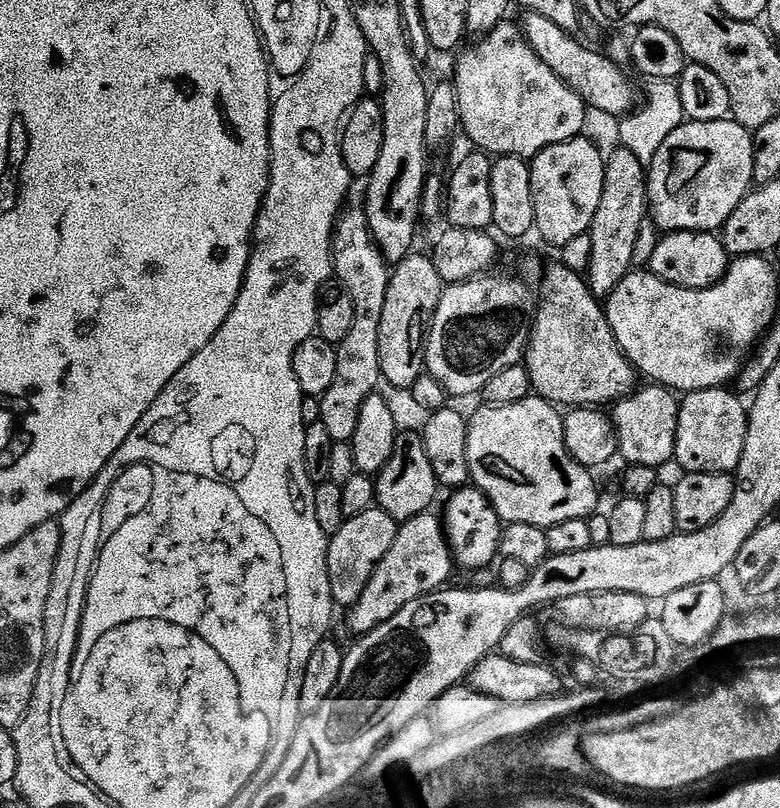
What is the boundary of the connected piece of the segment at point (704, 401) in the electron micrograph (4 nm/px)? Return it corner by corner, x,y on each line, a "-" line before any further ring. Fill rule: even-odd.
727,387
707,388
702,392
689,392
680,400
680,413
678,414
678,434
676,435
675,463
680,463
685,473
712,472
715,474
735,473
736,467
746,446
748,433
749,409
734,393
728,392

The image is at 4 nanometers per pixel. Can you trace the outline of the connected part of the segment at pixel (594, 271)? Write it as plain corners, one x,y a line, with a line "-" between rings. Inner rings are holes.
623,146
617,147
613,156
607,157
604,165
604,189
598,214
590,229
592,253
588,256
586,279
593,296
607,298
633,271
634,250
638,243
639,231
649,219
648,173
645,166

